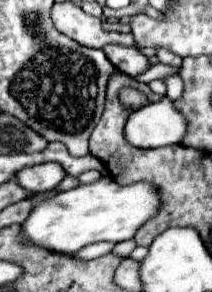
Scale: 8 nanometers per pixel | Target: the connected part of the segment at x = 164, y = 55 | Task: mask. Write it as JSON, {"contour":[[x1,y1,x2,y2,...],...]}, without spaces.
{"contour":[[158,48,157,57,161,63,172,65,173,67,181,67,183,59,177,55,174,55,170,51,164,48]]}

